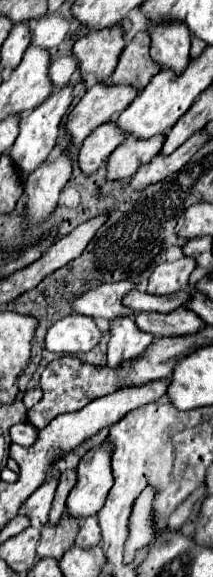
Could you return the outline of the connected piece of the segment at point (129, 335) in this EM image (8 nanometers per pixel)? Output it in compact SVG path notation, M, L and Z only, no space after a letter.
M116 317L108 325L108 365L118 367L122 361L138 357L152 343L152 335L136 327L132 317Z

